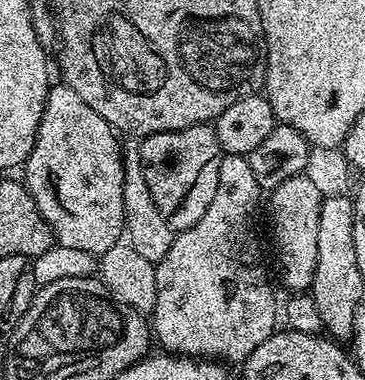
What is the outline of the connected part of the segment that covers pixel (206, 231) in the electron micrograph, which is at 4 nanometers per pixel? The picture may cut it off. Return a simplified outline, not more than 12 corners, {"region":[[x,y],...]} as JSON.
{"region":[[249,159],[156,265],[152,336],[244,362],[276,331]]}

